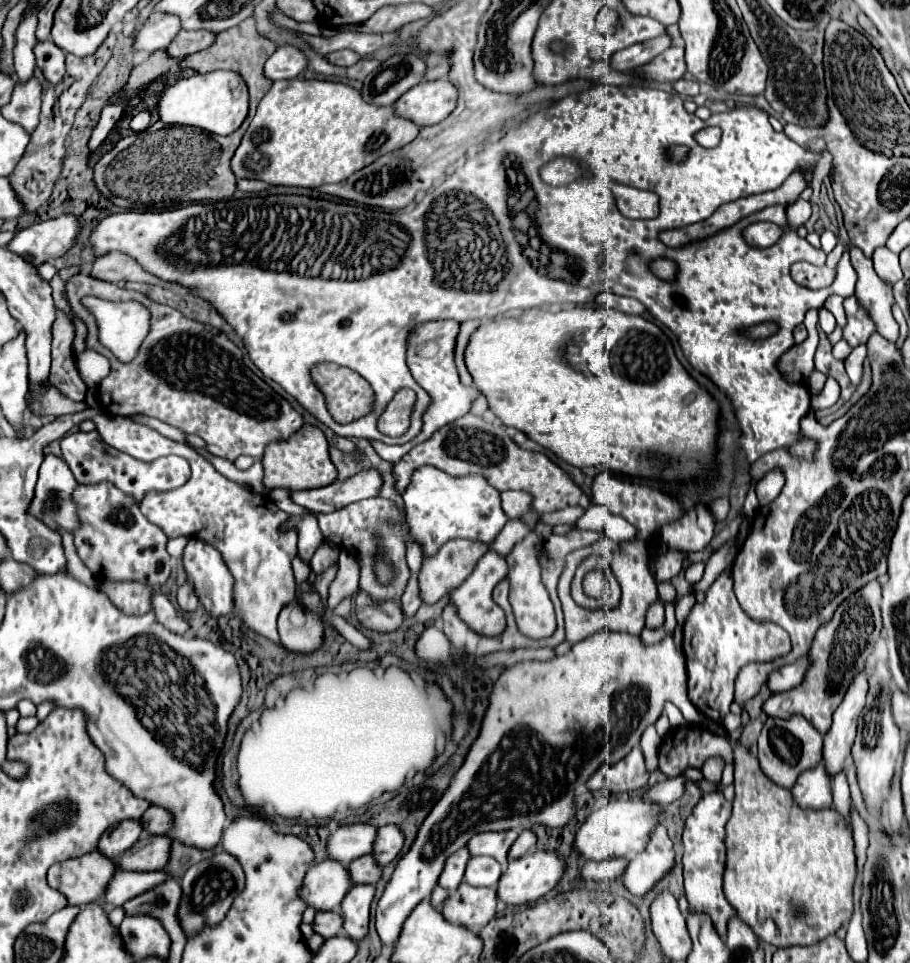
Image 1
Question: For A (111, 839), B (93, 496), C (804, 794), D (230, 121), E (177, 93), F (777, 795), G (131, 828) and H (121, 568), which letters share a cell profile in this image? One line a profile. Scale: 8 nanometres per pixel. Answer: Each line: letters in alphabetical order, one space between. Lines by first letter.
A G
B H
C
D E
F

